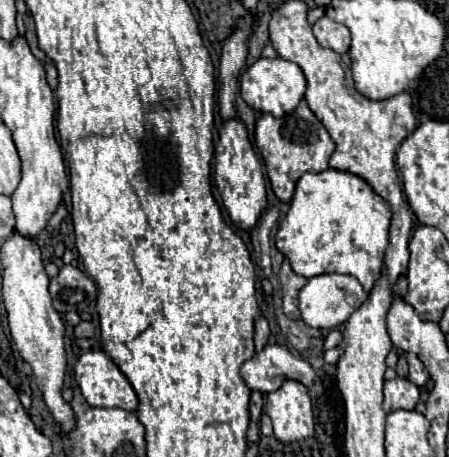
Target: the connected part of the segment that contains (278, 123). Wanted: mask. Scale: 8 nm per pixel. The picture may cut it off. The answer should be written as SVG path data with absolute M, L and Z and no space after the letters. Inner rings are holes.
M304 100L292 114L288 114L284 118L276 118L272 114L262 116L256 124L256 144L264 158L270 186L272 186L276 198L282 202L292 200L294 186L302 174L326 170L330 154L334 152L334 142L332 142L330 134L326 132L322 122L314 116L314 112L308 108L308 104Z

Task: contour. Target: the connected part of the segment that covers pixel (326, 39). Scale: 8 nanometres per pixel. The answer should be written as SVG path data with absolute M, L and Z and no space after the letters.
M328 16L320 18L314 24L314 36L320 42L320 46L330 48L330 50L334 50L338 54L344 54L350 48L350 32L348 32L348 28L344 24L338 24L338 22L330 20Z

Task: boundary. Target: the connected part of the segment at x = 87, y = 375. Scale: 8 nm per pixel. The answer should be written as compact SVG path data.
M92 350L82 354L74 376L90 406L122 410L138 408L136 392L106 352Z

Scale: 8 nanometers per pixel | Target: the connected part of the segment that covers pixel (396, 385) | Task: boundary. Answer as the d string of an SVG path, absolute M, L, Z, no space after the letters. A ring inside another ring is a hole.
M396 376L384 382L384 410L412 410L420 400L420 388L406 378Z

